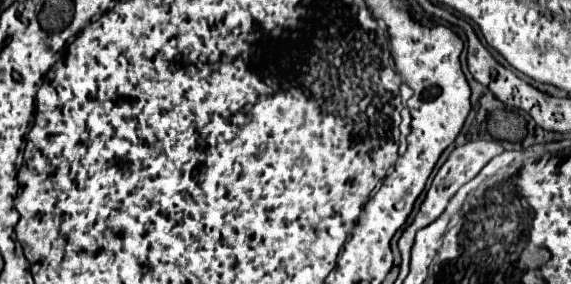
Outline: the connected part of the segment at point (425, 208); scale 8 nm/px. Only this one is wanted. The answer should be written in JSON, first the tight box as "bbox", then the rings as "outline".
{"bbox":[398,140,504,244],"outline":[[[474,140],[474,142],[468,142],[468,144],[464,144],[464,146],[454,148],[452,154],[448,156],[448,160],[442,164],[442,168],[438,170],[438,174],[434,176],[434,182],[432,182],[432,186],[430,186],[430,190],[428,190],[428,194],[426,194],[426,200],[424,200],[422,206],[420,206],[420,212],[416,214],[414,222],[402,232],[398,244],[414,244],[416,232],[418,232],[420,228],[428,226],[430,222],[434,222],[434,220],[444,212],[448,200],[456,194],[456,190],[458,190],[460,186],[464,186],[466,182],[470,182],[494,156],[498,156],[498,154],[502,154],[502,152],[504,152],[504,148],[502,148],[502,144],[500,144],[498,140]]]}

